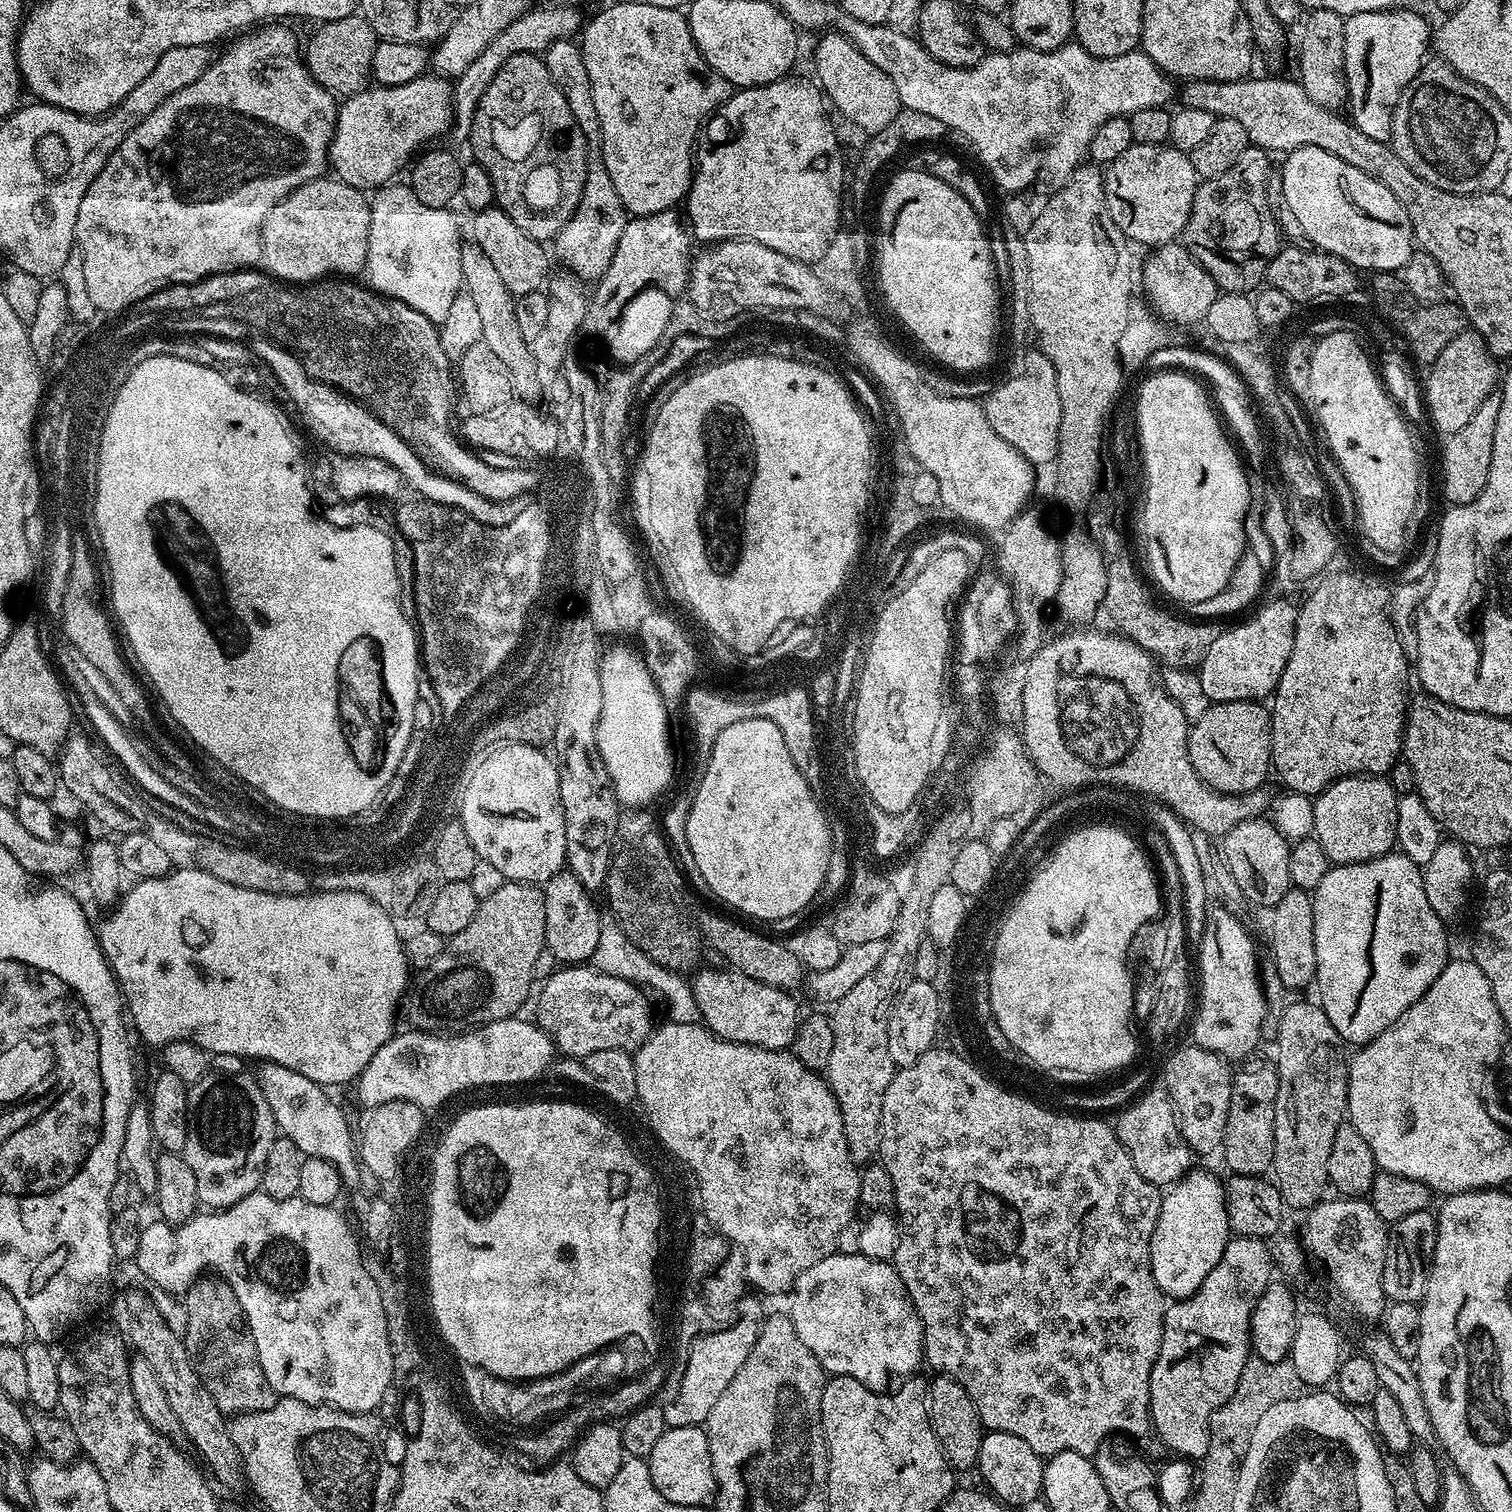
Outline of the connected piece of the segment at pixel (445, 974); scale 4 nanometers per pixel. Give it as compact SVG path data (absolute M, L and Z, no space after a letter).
M506 882L495 894L490 894L490 898L479 901L476 906L474 918L470 918L470 922L466 922L466 926L454 937L451 937L445 943L444 949L438 958L434 958L430 962L430 966L423 969L419 973L420 976L415 977L414 983L407 989L406 995L402 1001L402 1016L409 1020L413 1029L421 1032L435 1032L437 1034L459 1034L467 1032L471 1029L479 1027L481 1024L489 1024L490 1022L498 1022L507 1016L517 1015L521 1010L520 1007L528 1000L528 991L532 988L532 971L536 968L536 963L543 957L546 952L544 935L546 934L546 898L544 897L543 887L535 884L517 884L515 882Z

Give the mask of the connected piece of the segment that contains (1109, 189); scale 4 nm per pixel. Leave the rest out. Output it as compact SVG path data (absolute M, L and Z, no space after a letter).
M1133 142L1104 169L1104 193L1110 218L1133 245L1171 244L1183 233L1194 206L1198 177L1189 153L1171 144L1137 144Z

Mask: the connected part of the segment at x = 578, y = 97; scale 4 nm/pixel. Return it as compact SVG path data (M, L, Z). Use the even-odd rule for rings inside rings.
M572 38L559 40L551 44L542 55L546 62L546 70L550 70L554 82L558 82L558 90L562 90L562 95L566 97L566 102L570 105L570 110L588 143L588 173L582 198L578 202L575 214L554 238L556 256L572 275L580 277L584 282L595 282L610 266L610 258L614 258L618 238L622 238L622 230L628 225L630 217L624 211L622 198L618 198L618 190L614 190L614 182L610 182L610 174L606 170L600 145L598 109L594 107L590 74L586 74L586 62L579 43Z

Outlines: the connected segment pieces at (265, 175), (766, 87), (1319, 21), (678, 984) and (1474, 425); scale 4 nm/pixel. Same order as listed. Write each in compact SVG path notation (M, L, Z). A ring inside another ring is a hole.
M272 22L267 26L256 26L237 35L231 41L233 44L221 56L219 53L196 81L166 97L149 117L139 122L114 150L97 177L90 182L78 208L75 247L82 254L86 290L94 306L102 313L123 313L152 293L167 288L169 284L194 284L198 280L205 280L207 276L217 276L220 272L248 270L259 265L262 260L264 217L270 214L276 203L287 198L296 188L325 175L329 167L328 147L336 129L338 100L313 78L308 65L304 63L302 44L296 41L296 36L290 29L283 28L280 24L283 23Z
M789 74L783 80L775 80L769 84L763 84L757 88L741 88L733 91L725 104L721 104L710 119L703 125L702 135L694 149L694 171L692 173L692 185L688 188L686 205L688 204L688 216L686 212L686 224L691 235L701 240L704 246L719 244L725 240L753 240L763 246L770 246L770 250L776 250L790 258L801 260L808 265L820 262L830 246L831 240L840 229L840 204L845 190L844 156L842 145L837 136L834 121L828 117L829 109L826 107L826 97L819 87L811 79L803 80L797 74Z
M1313 8L1303 21L1304 29L1300 32L1300 76L1298 83L1304 87L1306 94L1318 102L1318 106L1326 106L1333 110L1345 107L1348 98L1348 83L1344 77L1344 21L1345 17L1334 14L1334 10Z
M608 918L601 923L598 950L594 950L590 964L598 972L604 972L614 978L622 978L647 990L653 997L656 995L664 1003L664 1008L668 1011L667 1019L673 1024L694 1024L701 1019L698 1002L694 1002L691 983L681 973L670 970L654 962L654 958L642 954L642 950L638 950L638 946L630 942L630 938L615 919Z
M1497 390L1482 401L1482 406L1474 410L1470 422L1462 426L1462 430L1452 433L1445 439L1444 453L1440 456L1440 468L1444 471L1444 496L1449 505L1474 502L1478 494L1482 494L1482 486L1486 486L1486 477L1490 475L1490 454L1494 454L1494 429L1498 426L1498 406L1502 406L1502 394Z

